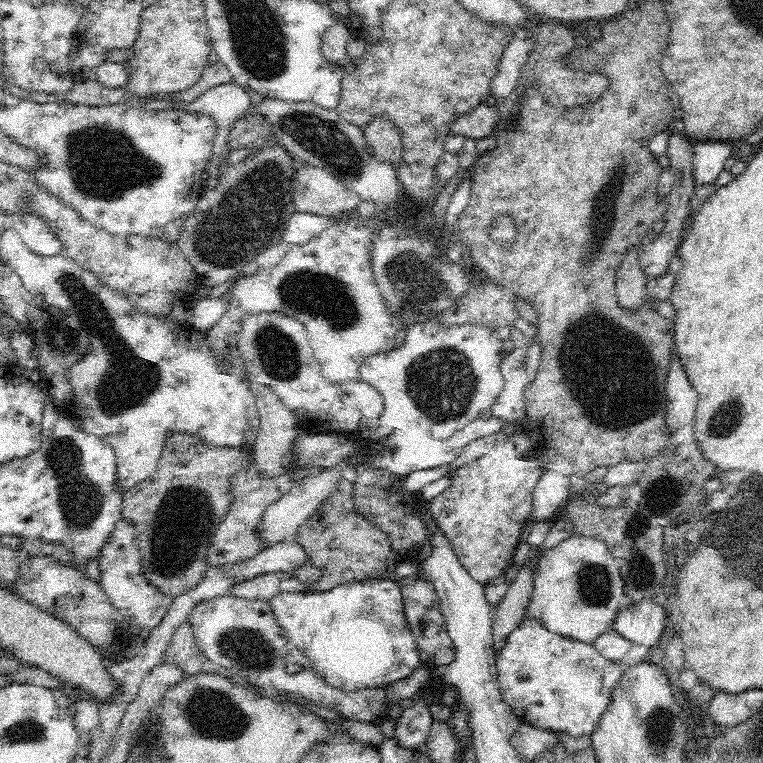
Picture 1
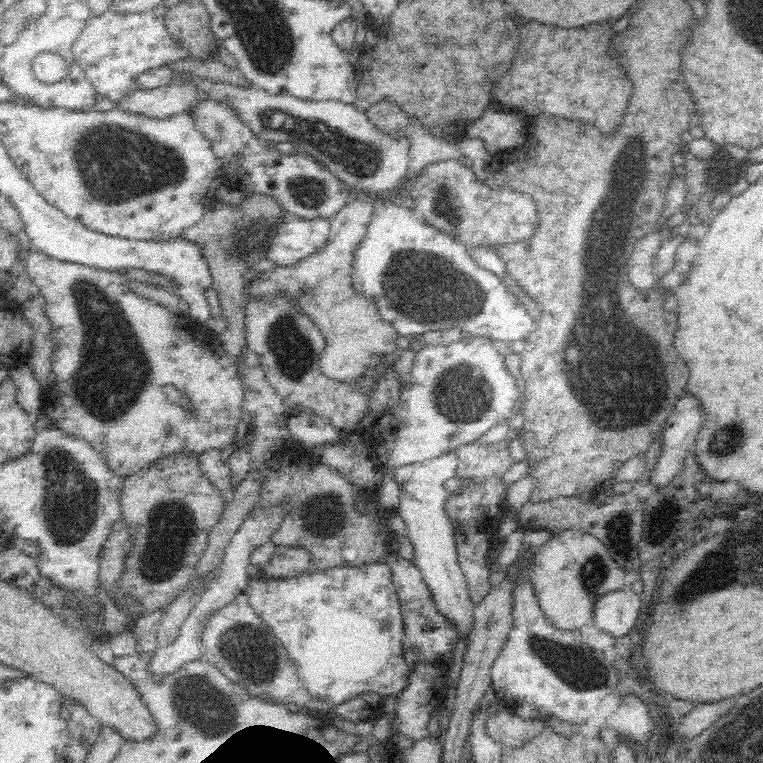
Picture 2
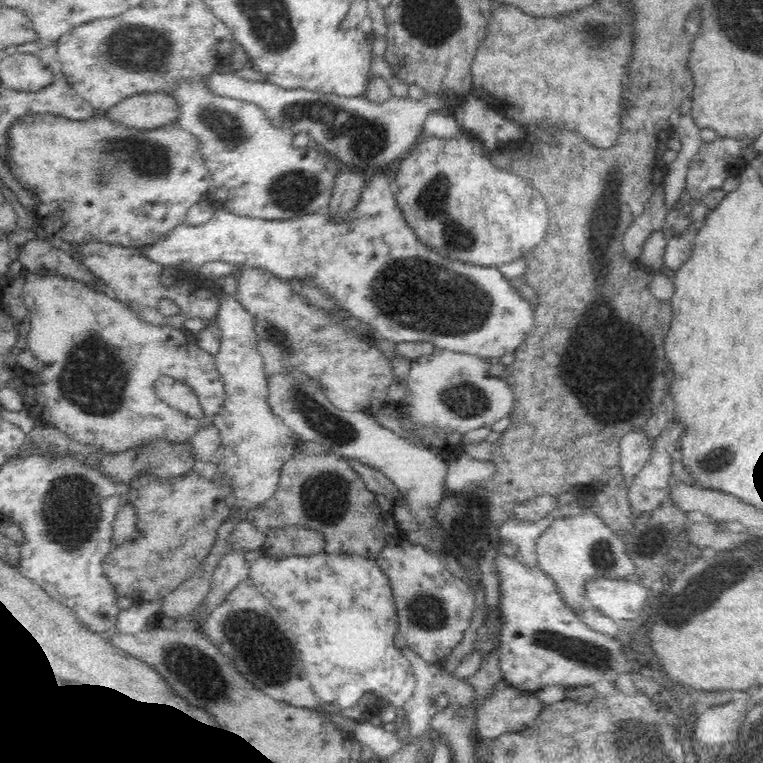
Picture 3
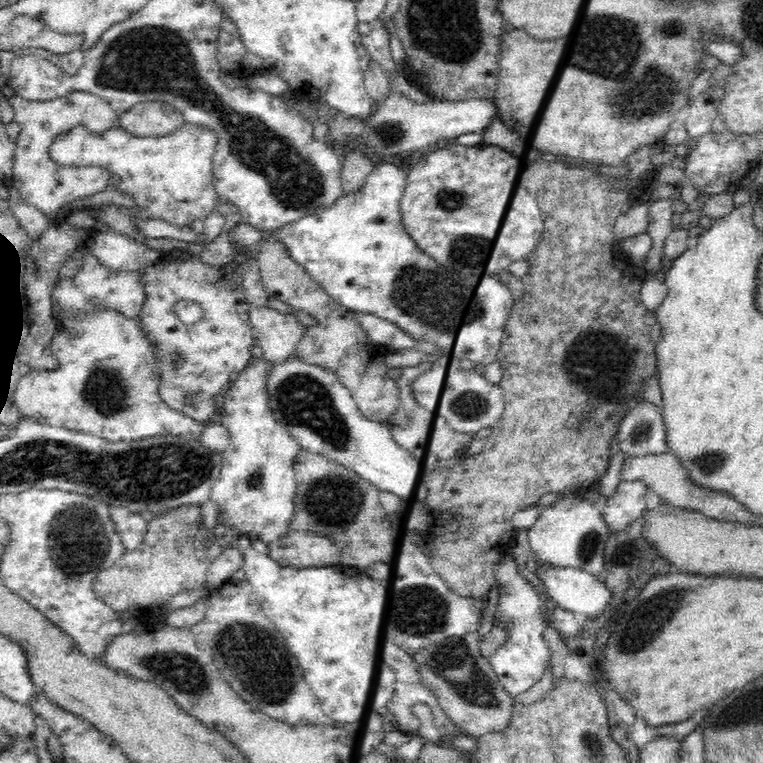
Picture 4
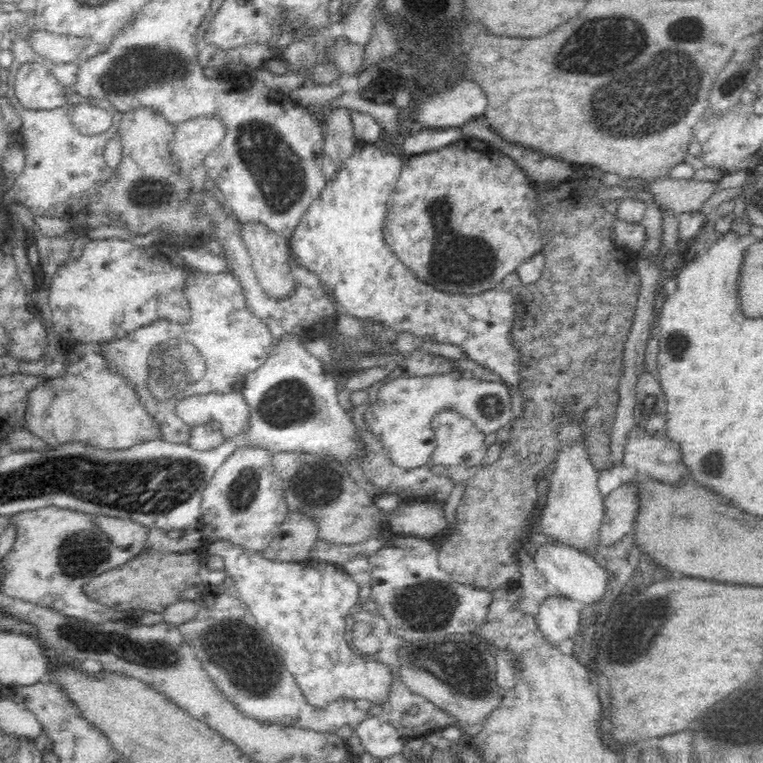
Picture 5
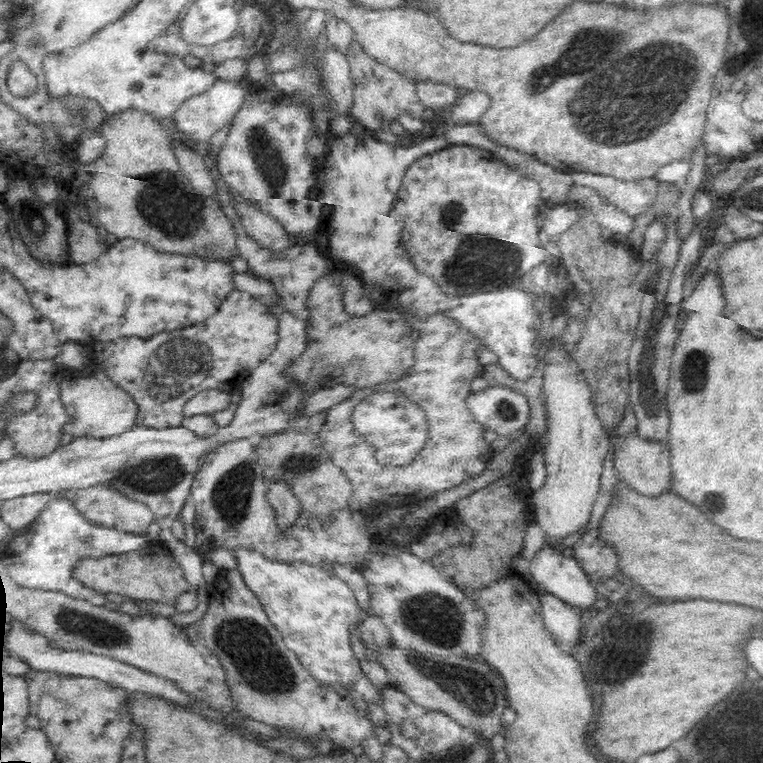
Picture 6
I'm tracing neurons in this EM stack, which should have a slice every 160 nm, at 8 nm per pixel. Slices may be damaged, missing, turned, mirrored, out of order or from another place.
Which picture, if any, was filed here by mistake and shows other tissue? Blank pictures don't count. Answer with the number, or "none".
none

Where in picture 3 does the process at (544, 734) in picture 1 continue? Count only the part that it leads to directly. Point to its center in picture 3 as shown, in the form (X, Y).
(506, 711)

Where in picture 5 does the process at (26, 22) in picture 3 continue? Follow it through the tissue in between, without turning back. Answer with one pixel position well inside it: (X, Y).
(59, 50)

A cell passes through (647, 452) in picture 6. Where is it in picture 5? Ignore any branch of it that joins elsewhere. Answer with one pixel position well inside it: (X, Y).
(651, 454)

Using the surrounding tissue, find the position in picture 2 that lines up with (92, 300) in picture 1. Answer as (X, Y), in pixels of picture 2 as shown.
(102, 304)

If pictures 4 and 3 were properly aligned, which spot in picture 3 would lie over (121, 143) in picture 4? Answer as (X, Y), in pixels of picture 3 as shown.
(102, 141)

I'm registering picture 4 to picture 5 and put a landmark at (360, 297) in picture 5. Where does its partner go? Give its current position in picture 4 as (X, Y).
(371, 288)

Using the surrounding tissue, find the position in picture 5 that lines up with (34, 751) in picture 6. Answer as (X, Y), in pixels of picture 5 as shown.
(28, 757)

